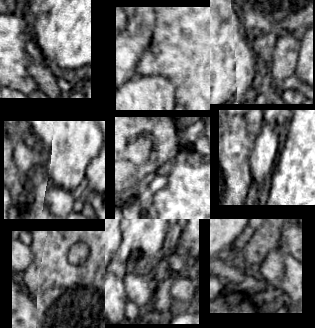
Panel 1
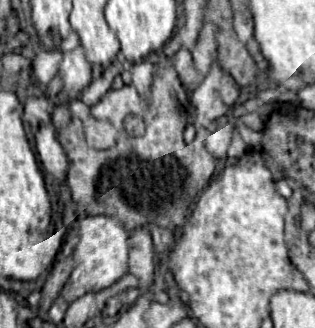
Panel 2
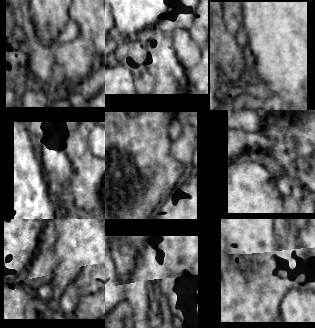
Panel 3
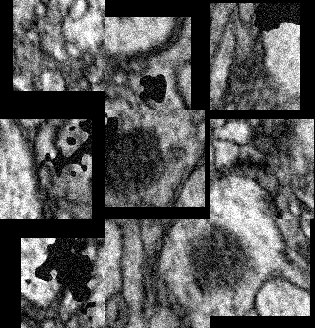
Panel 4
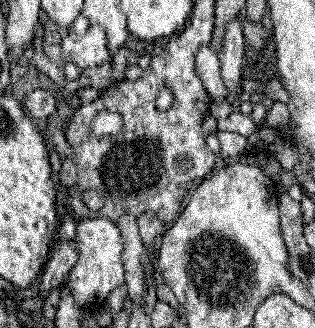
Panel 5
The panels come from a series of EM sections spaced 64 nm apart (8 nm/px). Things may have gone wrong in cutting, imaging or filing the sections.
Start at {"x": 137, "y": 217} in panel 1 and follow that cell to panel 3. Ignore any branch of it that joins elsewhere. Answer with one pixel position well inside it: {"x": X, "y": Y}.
{"x": 307, "y": 206}

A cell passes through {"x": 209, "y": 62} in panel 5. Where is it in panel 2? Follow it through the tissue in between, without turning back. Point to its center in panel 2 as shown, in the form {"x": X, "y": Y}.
{"x": 183, "y": 60}

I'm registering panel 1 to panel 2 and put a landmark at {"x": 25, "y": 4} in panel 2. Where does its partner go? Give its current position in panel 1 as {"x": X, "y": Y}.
{"x": 171, "y": 225}

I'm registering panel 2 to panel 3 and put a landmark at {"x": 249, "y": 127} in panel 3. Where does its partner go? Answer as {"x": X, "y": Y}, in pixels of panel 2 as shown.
{"x": 253, "y": 126}

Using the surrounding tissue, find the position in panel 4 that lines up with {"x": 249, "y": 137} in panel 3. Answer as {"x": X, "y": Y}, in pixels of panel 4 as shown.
{"x": 241, "y": 150}

